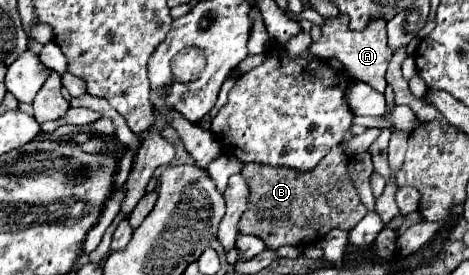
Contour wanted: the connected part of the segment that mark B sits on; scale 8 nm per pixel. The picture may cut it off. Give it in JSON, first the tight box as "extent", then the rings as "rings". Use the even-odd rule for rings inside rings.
{"extent":[238,146,368,248],"rings":[[[334,146],[312,172],[300,172],[300,170],[290,170],[290,168],[270,168],[270,166],[260,166],[260,164],[244,164],[242,176],[246,178],[250,186],[250,200],[238,224],[240,234],[258,236],[260,240],[264,240],[266,248],[280,248],[286,244],[292,244],[292,246],[314,244],[322,240],[334,228],[352,230],[366,216],[368,210],[360,202],[358,192],[348,176],[348,162],[350,160],[342,152],[342,146]]]}

